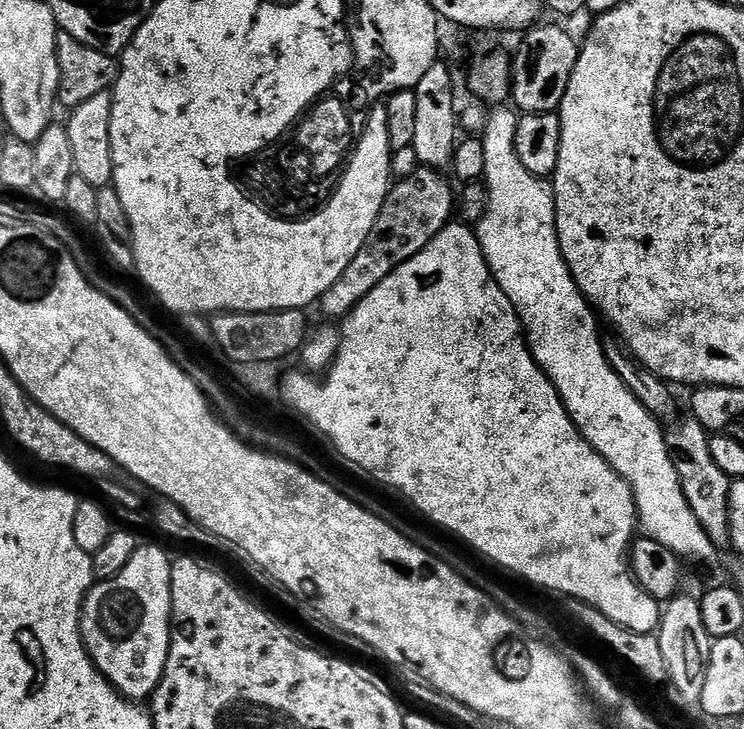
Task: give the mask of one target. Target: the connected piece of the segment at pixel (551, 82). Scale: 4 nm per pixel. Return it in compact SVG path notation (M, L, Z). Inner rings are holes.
M537 23L523 33L524 41L521 42L520 49L514 52L512 61L510 100L521 113L529 116L556 112L559 109L566 94L566 86L570 86L570 74L574 74L574 66L580 57L578 40L566 29L544 23Z

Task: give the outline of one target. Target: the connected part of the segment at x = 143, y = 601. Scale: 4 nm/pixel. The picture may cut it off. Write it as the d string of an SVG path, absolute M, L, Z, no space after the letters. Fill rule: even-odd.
M140 546L137 547L134 558L130 558L130 562L126 562L126 566L122 566L122 570L117 576L110 578L109 580L101 580L93 583L92 589L89 590L88 595L84 598L84 609L80 611L80 632L84 636L84 644L88 647L88 653L90 654L93 664L96 665L97 670L119 690L120 695L126 700L131 700L133 702L147 701L152 693L156 691L158 682L166 670L166 658L168 657L170 642L172 641L172 591L170 590L171 569L172 560L162 549L144 548L144 546Z

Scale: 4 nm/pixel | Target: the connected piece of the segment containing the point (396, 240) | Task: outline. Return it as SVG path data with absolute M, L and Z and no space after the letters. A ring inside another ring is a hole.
M417 167L417 172L409 174L405 180L397 179L389 187L388 196L384 199L382 210L354 262L346 266L342 278L334 282L330 290L321 296L318 308L325 312L328 318L343 318L349 316L395 268L402 266L414 254L418 254L432 239L444 229L454 216L454 192L443 180L441 173L435 168ZM400 180L400 181L399 181ZM337 316L337 317L336 317Z

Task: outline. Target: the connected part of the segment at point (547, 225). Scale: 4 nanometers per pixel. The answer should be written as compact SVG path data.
M500 106L487 117L482 133L486 150L486 170L482 180L487 187L487 204L480 223L474 228L482 246L482 254L498 286L502 286L506 298L510 298L516 307L520 327L532 357L556 387L556 393L566 406L574 426L584 435L586 442L590 442L590 446L594 446L594 450L602 454L602 458L606 458L606 462L610 462L610 466L614 466L614 470L618 470L621 478L632 487L639 531L647 539L666 546L666 550L674 550L674 554L685 561L701 560L704 564L716 564L720 560L721 549L709 538L706 530L702 530L702 522L694 518L694 510L690 510L686 502L678 470L674 470L670 450L664 441L661 421L651 416L646 406L642 406L642 402L638 402L638 398L626 390L626 382L618 378L606 358L604 340L596 329L597 313L574 282L560 249L556 229L556 195L552 192L551 183L530 174L530 170L526 170L526 166L522 166L522 161L518 159L514 138L518 134L519 121L520 116L511 107Z

